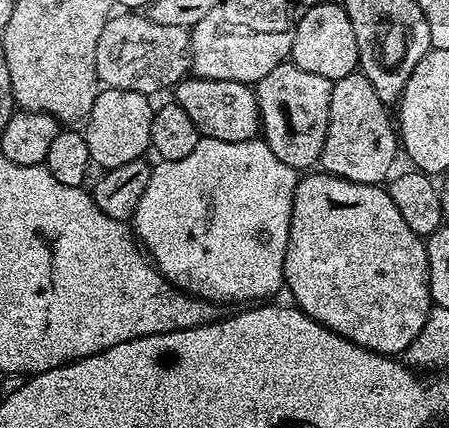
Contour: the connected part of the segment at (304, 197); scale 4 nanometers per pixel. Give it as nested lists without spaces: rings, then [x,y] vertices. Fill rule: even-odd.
[[[307,173],[300,178],[295,196],[293,197],[293,213],[291,214],[291,232],[289,233],[289,245],[285,253],[285,265],[283,266],[283,281],[286,290],[291,290],[294,306],[304,311],[309,317],[313,317],[321,325],[333,329],[341,337],[353,341],[370,351],[376,351],[378,355],[390,355],[399,357],[406,352],[411,342],[418,337],[421,329],[427,324],[431,316],[431,290],[429,289],[429,269],[427,268],[427,249],[424,240],[411,232],[409,225],[405,225],[401,212],[397,205],[393,205],[393,197],[390,190],[373,183],[354,183],[348,179],[342,179],[336,175]]]

